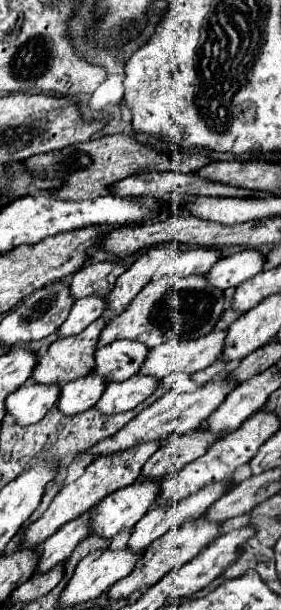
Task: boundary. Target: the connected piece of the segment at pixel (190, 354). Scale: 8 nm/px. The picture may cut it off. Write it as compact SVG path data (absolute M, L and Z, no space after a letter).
M213 330L207 336L197 340L169 340L161 346L149 350L145 364L141 366L141 374L155 376L163 380L171 372L187 372L195 374L207 366L211 366L223 352L227 330Z

